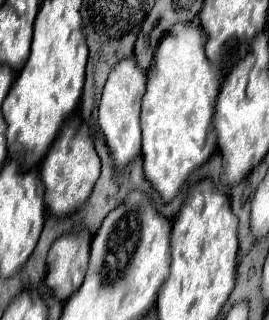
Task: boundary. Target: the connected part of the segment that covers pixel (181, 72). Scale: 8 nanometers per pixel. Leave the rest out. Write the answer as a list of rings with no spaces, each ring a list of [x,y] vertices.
[[[196,22],[176,24],[166,38],[162,38],[148,70],[148,90],[140,116],[142,158],[146,180],[164,202],[170,202],[180,192],[190,172],[208,160],[204,152],[222,72],[206,58],[204,42],[204,32]]]

